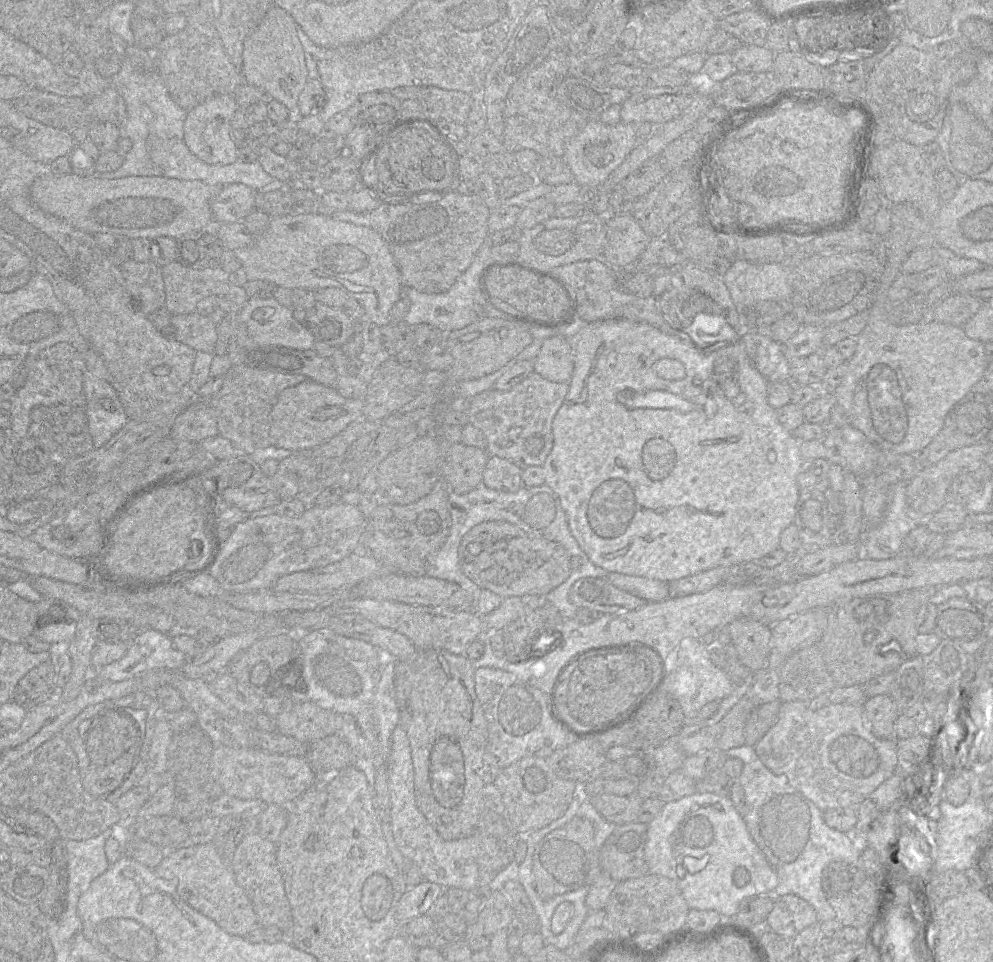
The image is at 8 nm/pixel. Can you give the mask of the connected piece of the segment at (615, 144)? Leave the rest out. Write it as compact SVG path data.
M599 119L589 120L567 144L562 157L573 174L574 182L582 187L599 187L636 146L635 125L623 122L607 125Z

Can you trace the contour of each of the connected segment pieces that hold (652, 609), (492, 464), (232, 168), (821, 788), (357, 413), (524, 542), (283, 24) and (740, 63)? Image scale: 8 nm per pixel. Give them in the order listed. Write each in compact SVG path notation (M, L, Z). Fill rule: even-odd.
M721 583L704 593L692 594L692 595L688 595L688 596L684 596L684 597L677 597L677 598L668 598L668 599L666 599L664 601L660 601L660 602L646 602L640 608L635 609L635 610L631 610L631 611L627 611L627 612L613 613L613 614L601 614L601 616L596 621L594 621L590 624L581 624L575 618L564 619L563 624L560 628L560 631L558 631L557 634L551 638L551 640L547 641L547 647L545 647L544 649L542 649L538 652L535 651L535 647L534 647L533 656L530 659L528 659L524 662L519 662L519 663L509 663L506 666L506 671L513 674L517 678L531 684L532 686L538 688L543 693L551 695L555 680L557 678L557 675L561 671L561 669L566 664L568 664L574 656L576 656L577 654L582 653L584 651L590 650L590 649L600 649L600 648L605 648L605 647L620 646L620 645L624 645L624 644L627 644L630 642L639 642L639 643L642 643L643 645L645 645L646 647L651 647L652 649L654 649L657 652L657 654L661 655L664 659L666 659L667 656L669 655L669 653L672 650L674 650L676 648L676 646L680 643L680 641L684 638L692 637L692 638L700 639L705 634L707 634L711 631L726 630L727 626L737 619L749 618L751 608L762 599L762 597L764 596L764 592L767 588L770 588L770 587L760 587L755 584L751 584L751 583L748 583L748 584L745 584L742 586L731 586L729 584Z
M490 456L484 470L483 483L490 489L516 492L523 485L523 469L510 460Z
M124 58L120 71L110 80L111 86L122 96L127 109L127 118L122 125L122 137L128 137L132 142L131 150L125 155L124 162L119 169L112 172L97 173L102 179L117 179L128 176L160 176L181 180L200 180L210 185L224 186L228 184L245 184L256 191L266 190L276 185L276 180L268 174L259 161L252 163L237 160L232 164L207 164L198 159L187 147L184 141L184 121L187 111L178 106L170 97L164 81L155 69L142 72L136 69L129 58Z
M783 702L776 723L755 745L754 750L766 768L776 775L785 775L789 783L821 811L857 807L899 770L896 739L876 737L864 718L863 706L830 703L821 709L811 710L808 703Z
M306 380L284 389L270 413L269 436L272 446L290 451L314 449L330 440L350 423L361 420L363 400L342 397L333 386Z
M486 521L477 524L462 538L458 549L463 573L481 589L487 589L502 598L523 595L546 595L561 585L571 573L570 556L559 543L529 536L518 526L507 521Z
M273 6L244 41L241 73L245 83L259 88L265 95L284 104L295 118L300 118L298 115L298 98L308 80L308 70L296 27L296 22L287 11L278 6Z
M748 44L742 45L730 56L736 71L765 72L772 70L775 53L767 46Z

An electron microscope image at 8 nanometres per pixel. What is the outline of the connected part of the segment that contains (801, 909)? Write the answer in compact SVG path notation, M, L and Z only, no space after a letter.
M788 894L775 899L764 927L793 939L803 929L816 923L818 917L815 909L799 896Z

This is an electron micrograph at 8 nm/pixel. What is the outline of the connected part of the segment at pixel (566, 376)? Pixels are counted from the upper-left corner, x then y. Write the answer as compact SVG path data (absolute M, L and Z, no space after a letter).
M554 334L547 337L534 359L534 372L553 382L570 381L574 360L568 338Z

